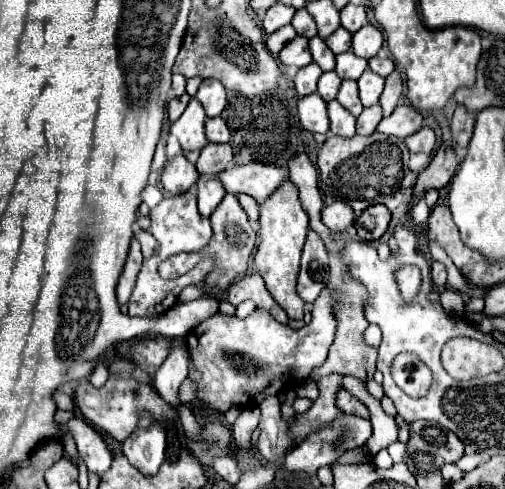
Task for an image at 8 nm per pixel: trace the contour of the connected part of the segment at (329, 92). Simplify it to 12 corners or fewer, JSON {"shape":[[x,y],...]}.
{"shape":[[334,71],[322,73],[318,93],[326,103],[336,99],[340,79]]}

